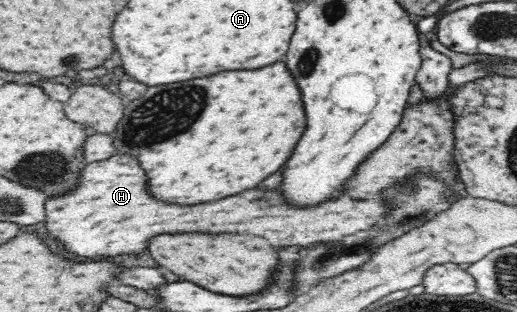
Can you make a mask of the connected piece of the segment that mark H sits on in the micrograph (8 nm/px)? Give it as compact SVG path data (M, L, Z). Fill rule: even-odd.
M451 86L444 93L436 95L436 97L426 97L425 93L420 95L420 99L416 103L409 103L404 109L404 117L402 123L398 125L398 129L394 129L394 133L388 137L388 141L384 141L384 145L380 149L376 149L376 153L370 153L366 157L366 161L362 165L358 165L358 171L354 173L354 177L350 177L344 185L344 191L330 199L324 201L320 205L310 205L310 207L290 207L284 197L280 195L280 191L272 189L272 191L262 191L262 189L246 189L244 193L238 193L234 197L224 197L220 201L212 201L212 203L200 203L200 205L174 205L174 203L164 203L158 201L156 197L150 195L148 191L148 177L142 169L140 162L132 157L129 153L117 153L108 159L95 161L85 165L86 169L81 171L79 184L70 193L57 195L48 198L46 205L46 227L48 233L52 237L56 237L66 251L78 255L78 257L116 257L116 255L139 254L147 252L149 241L161 234L174 233L193 233L193 232L209 232L209 233L252 233L258 237L268 239L268 243L272 247L288 247L288 245L310 245L316 241L340 241L346 235L352 235L356 231L366 231L372 227L380 227L384 223L386 213L378 211L378 203L382 205L382 191L396 185L396 183L404 183L406 179L409 182L413 177L420 173L430 174L436 180L442 180L446 184L445 199L450 205L460 199L463 194L461 191L458 178L456 178L456 163L453 159L453 151L455 150L454 124L455 115L451 109L450 98L456 86Z

